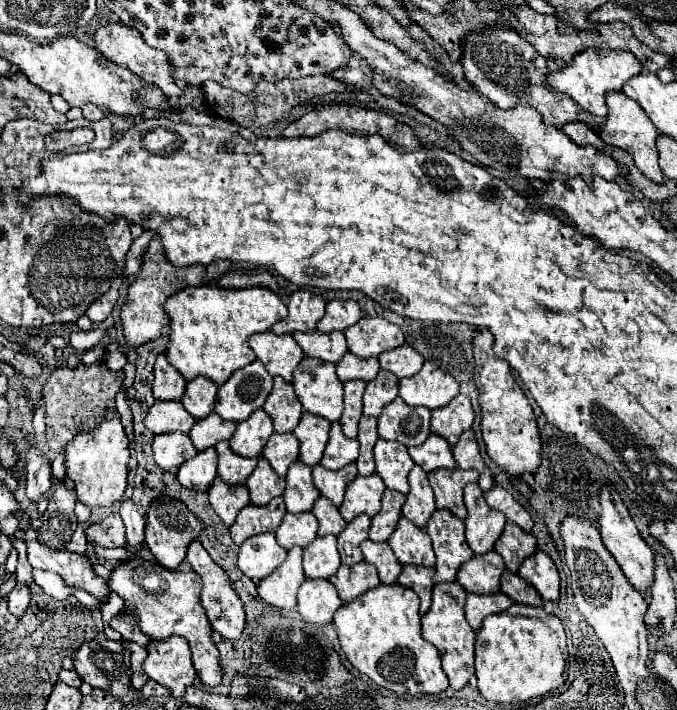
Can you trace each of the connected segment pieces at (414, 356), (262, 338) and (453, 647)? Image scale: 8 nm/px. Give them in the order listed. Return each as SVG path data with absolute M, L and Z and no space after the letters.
M401 345L399 349L391 349L391 351L381 353L379 363L381 363L381 369L391 371L399 379L403 379L403 377L413 377L421 369L423 357L421 357L421 353L417 353L409 345Z
M273 331L257 333L249 337L249 347L255 351L269 375L283 377L289 383L293 381L293 371L303 359L301 347L293 341L293 335L275 335Z
M453 581L453 583L437 583L433 587L433 605L429 613L421 619L423 627L423 637L433 643L443 661L443 671L449 677L449 685L453 689L461 689L469 683L469 679L475 675L475 631L469 627L465 621L465 599L467 593L465 589Z

